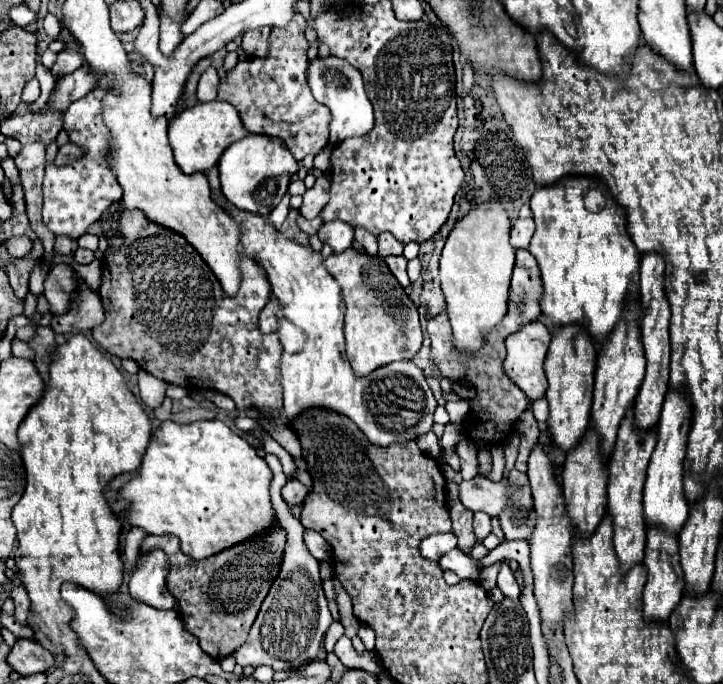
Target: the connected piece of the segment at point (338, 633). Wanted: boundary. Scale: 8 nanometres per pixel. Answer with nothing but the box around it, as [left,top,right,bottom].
[325,622,343,652]

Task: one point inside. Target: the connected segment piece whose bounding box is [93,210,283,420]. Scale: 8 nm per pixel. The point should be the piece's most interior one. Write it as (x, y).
(165, 308)

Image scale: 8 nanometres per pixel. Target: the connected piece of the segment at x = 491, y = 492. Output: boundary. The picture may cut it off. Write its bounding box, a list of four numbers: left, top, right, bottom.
[459,474,509,518]

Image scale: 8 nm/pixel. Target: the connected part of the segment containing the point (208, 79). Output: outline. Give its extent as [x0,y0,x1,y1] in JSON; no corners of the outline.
[197,68,219,102]

